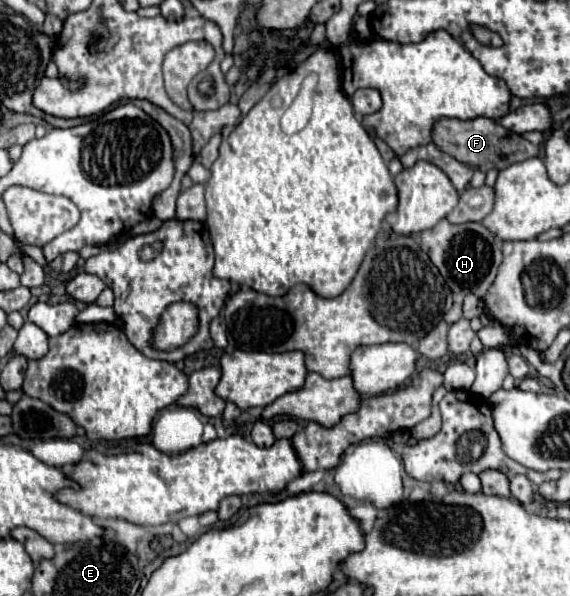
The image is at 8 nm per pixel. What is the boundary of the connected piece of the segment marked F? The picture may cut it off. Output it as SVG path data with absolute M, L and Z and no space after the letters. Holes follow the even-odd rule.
M439 118L439 122L433 124L431 138L433 138L433 144L439 150L443 150L445 154L453 156L455 160L459 160L463 164L479 168L483 172L489 172L491 168L505 168L505 166L509 166L513 162L527 160L527 158L533 158L533 156L539 154L537 146L533 146L527 140L521 140L521 138L513 136L513 132L505 130L495 120L489 120L489 118L475 118L475 120L469 120L469 122L451 120L451 118ZM505 142L513 142L519 150L509 152L509 154L507 152L499 152L499 144L505 144Z

